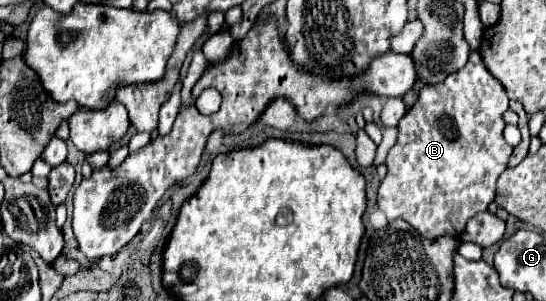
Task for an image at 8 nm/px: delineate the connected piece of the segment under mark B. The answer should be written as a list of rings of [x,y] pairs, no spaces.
[[[477,50],[471,52],[469,62],[463,70],[449,74],[441,84],[425,86],[419,92],[413,108],[399,122],[399,136],[395,146],[387,154],[387,176],[379,186],[379,210],[385,212],[387,220],[405,220],[421,236],[459,238],[469,218],[485,212],[495,200],[495,180],[507,168],[513,148],[503,140],[503,112],[509,108],[509,98],[503,84],[489,74]]]

